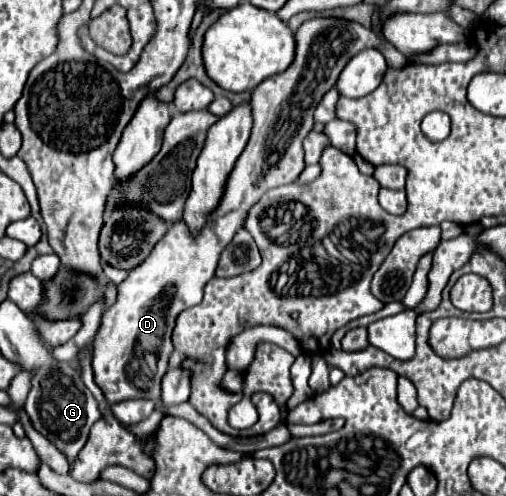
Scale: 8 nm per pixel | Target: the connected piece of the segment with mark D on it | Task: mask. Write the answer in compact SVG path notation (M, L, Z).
M317 16L305 20L295 32L295 42L295 60L291 66L269 80L263 80L251 94L251 138L239 156L239 162L235 162L235 170L231 170L227 178L227 190L223 192L219 206L207 216L205 228L199 234L191 234L183 220L173 224L155 244L149 258L129 270L127 278L119 284L117 302L103 312L101 328L93 340L93 374L95 384L103 390L109 404L131 398L157 400L161 396L161 378L173 350L171 332L175 318L181 310L203 300L203 286L215 276L219 254L237 230L245 226L251 206L255 206L267 190L291 184L299 178L305 168L301 142L313 128L313 110L323 94L335 86L337 76L349 58L363 48L377 48L383 52L388 67L407 64L405 56L389 42L381 40L373 30L343 18Z

